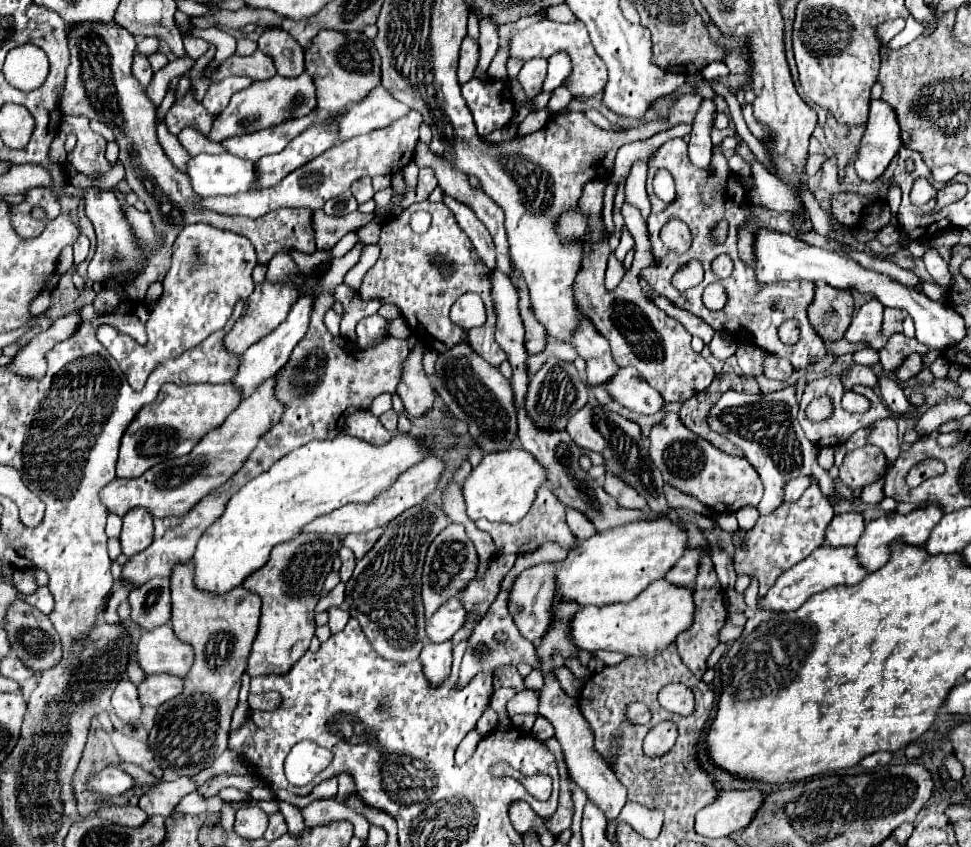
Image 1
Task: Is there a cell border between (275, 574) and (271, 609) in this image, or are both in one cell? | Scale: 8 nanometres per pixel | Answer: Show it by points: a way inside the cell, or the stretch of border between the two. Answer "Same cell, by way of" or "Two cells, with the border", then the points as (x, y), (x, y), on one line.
Same cell, by way of (276, 592)

